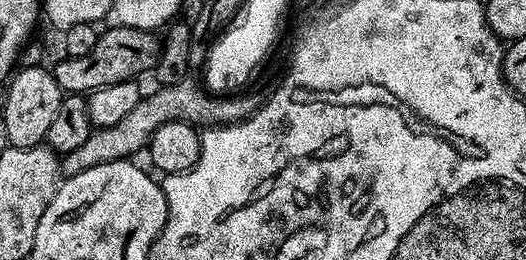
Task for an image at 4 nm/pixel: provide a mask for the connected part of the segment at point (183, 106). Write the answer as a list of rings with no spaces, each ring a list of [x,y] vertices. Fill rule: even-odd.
[[[193,80],[178,82],[175,86],[163,86],[155,91],[151,98],[150,95],[143,97],[142,101],[136,104],[136,108],[132,108],[132,112],[128,116],[124,116],[124,120],[120,120],[120,124],[104,126],[91,132],[84,144],[61,159],[61,173],[69,176],[87,170],[96,164],[114,162],[118,158],[129,159],[137,150],[145,151],[147,149],[152,132],[156,132],[156,128],[160,128],[160,124],[165,122],[181,120],[192,122],[199,128],[213,128],[240,122],[242,119],[250,117],[260,105],[259,99],[215,96],[203,89],[201,85],[198,87]]]

